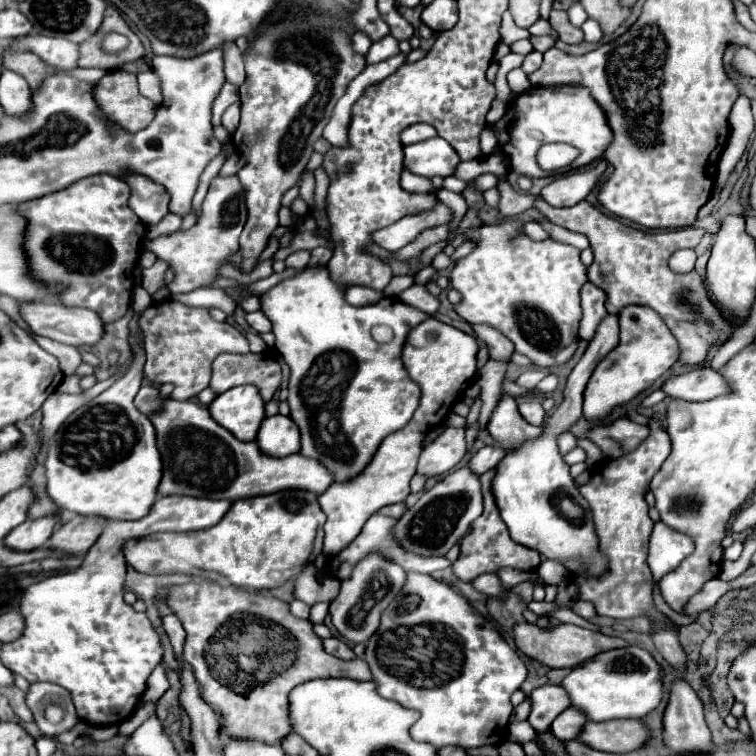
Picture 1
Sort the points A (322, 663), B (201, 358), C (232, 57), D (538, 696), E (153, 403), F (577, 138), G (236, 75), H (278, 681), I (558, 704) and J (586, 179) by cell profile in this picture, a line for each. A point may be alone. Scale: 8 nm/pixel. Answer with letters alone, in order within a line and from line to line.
A H
B
C G
D I
E
F
J

